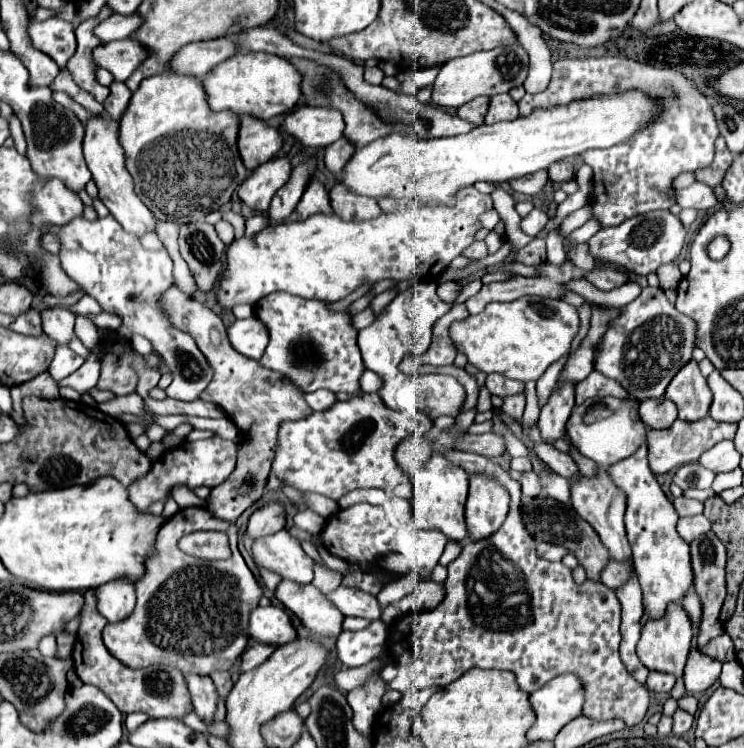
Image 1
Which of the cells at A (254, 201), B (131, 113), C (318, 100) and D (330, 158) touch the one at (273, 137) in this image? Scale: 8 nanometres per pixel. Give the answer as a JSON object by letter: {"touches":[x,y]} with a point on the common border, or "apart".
{"A":{"touches":[262,163]},"B":{"touches":[237,148]},"C":"apart","D":"apart"}

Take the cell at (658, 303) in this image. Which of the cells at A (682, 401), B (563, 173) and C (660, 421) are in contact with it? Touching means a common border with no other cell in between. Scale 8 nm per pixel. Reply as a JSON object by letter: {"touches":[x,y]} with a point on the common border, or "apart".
{"A":{"touches":[674,376]},"B":"apart","C":{"touches":[651,398]}}

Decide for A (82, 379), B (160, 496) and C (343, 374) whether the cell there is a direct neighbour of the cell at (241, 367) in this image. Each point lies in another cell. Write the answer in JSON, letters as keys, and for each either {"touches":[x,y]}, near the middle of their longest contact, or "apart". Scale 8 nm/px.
{"A":"apart","B":{"touches":[233,470]},"C":{"touches":[282,376]}}

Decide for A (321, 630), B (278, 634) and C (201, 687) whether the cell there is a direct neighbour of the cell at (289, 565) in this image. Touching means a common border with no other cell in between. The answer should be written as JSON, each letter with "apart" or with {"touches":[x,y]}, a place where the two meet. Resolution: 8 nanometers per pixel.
{"A":{"touches":[296,581]},"B":"apart","C":"apart"}

